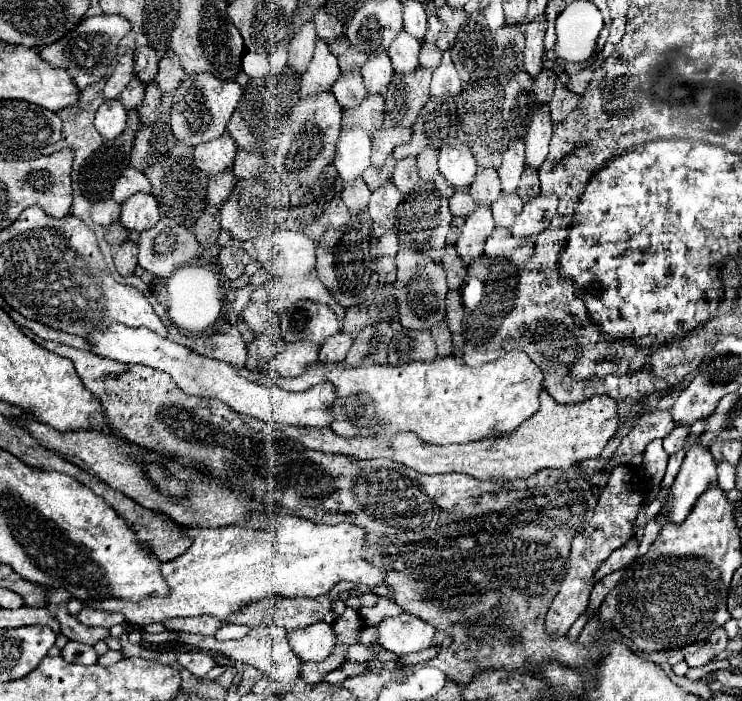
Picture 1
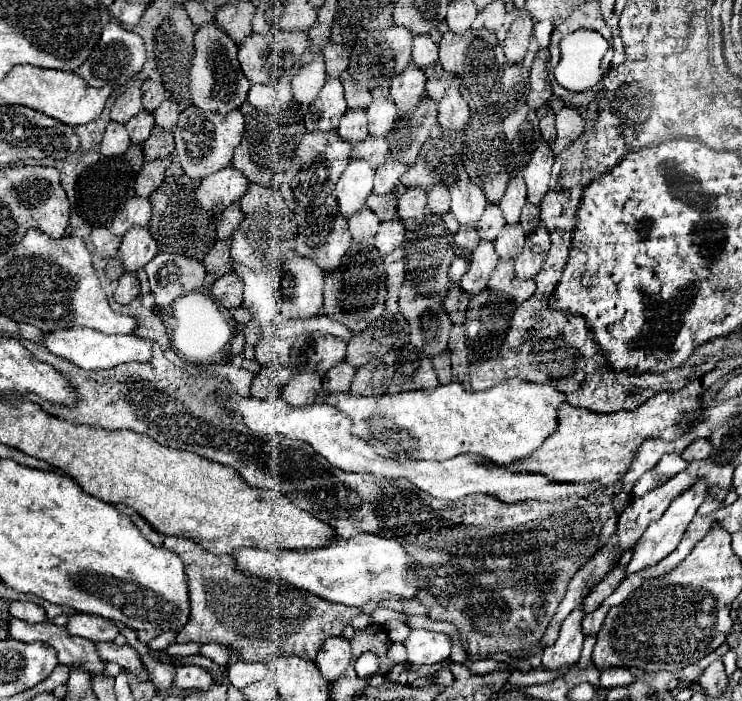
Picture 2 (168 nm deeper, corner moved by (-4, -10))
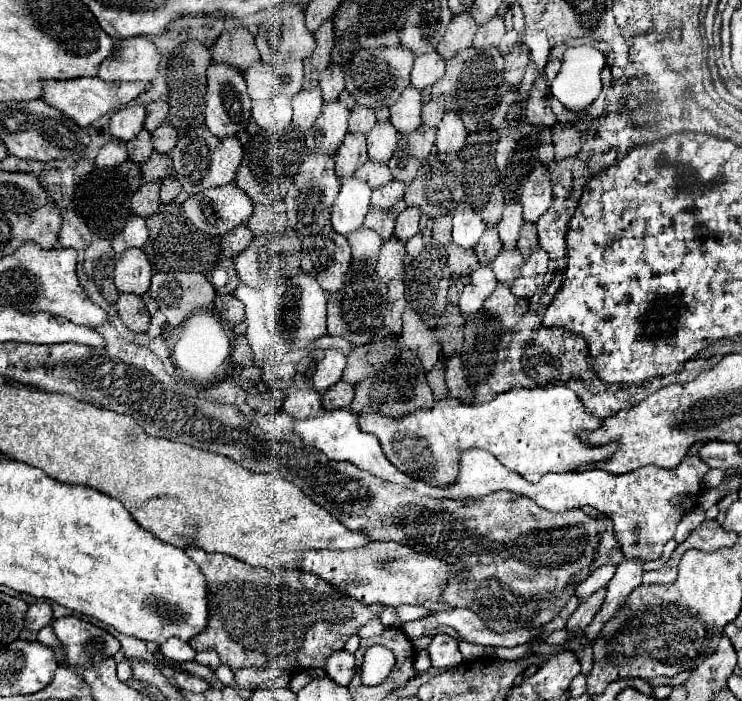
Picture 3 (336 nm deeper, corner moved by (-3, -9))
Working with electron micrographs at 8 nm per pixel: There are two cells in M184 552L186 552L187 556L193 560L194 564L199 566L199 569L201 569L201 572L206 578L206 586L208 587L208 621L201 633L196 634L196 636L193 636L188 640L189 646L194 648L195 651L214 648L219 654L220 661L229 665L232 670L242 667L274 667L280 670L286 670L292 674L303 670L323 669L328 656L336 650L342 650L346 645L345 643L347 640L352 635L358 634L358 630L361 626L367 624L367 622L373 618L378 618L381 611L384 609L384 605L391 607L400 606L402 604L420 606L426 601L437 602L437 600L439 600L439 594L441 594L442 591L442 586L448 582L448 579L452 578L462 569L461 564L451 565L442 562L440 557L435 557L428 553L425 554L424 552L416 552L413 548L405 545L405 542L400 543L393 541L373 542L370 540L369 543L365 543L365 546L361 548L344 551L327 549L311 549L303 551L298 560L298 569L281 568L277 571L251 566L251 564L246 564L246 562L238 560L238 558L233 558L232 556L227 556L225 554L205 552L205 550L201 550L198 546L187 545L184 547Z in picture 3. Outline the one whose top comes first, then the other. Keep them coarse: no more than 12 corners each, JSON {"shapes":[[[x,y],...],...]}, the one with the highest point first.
{"shapes":[[[405,542],[303,551],[298,569],[362,604],[437,602],[462,565]],[[187,545],[230,669],[323,669],[378,618],[301,569]]]}

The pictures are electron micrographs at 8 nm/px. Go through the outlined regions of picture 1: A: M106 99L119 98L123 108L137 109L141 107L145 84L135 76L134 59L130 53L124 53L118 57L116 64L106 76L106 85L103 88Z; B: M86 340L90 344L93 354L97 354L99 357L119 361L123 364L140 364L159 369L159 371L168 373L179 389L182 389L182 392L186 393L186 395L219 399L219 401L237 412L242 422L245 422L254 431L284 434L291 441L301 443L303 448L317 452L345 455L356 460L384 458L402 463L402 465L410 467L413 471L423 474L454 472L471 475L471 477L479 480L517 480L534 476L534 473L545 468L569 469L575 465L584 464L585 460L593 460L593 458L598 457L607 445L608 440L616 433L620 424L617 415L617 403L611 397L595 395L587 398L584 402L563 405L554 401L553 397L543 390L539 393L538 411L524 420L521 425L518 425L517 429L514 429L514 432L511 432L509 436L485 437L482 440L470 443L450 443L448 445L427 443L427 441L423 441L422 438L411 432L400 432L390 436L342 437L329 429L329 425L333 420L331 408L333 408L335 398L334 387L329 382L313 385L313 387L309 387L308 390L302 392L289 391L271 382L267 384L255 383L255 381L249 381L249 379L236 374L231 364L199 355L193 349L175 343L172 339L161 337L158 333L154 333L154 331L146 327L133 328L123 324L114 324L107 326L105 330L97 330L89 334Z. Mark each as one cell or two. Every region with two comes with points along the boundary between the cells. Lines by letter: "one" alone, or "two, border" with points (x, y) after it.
A: two, border (134, 75), (119, 93), (119, 97)
B: two, border (239, 414), (244, 412), (271, 423), (328, 426)

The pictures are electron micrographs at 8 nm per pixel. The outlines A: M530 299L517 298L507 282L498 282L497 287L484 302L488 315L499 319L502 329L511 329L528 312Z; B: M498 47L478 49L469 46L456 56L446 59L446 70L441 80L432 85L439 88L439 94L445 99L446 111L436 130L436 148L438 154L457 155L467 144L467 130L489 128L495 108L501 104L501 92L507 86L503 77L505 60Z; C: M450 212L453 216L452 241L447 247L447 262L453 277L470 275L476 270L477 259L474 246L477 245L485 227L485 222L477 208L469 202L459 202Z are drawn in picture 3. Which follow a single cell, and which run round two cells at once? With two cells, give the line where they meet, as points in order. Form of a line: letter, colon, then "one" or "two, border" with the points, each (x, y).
A: one
B: two, border (446, 110), (453, 110), (462, 119), (463, 125), (467, 129)
C: two, border (451, 241), (456, 245), (473, 249)

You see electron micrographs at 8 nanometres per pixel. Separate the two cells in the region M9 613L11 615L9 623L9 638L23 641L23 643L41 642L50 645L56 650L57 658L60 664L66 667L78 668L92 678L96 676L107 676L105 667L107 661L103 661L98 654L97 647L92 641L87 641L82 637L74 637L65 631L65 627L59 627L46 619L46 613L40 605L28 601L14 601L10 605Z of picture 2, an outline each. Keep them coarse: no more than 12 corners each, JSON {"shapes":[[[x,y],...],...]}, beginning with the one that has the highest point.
{"shapes":[[[33,602],[11,603],[11,618],[29,625],[47,621],[43,607]],[[11,618],[9,638],[41,642],[60,664],[92,678],[107,676],[95,643],[49,620]]]}

